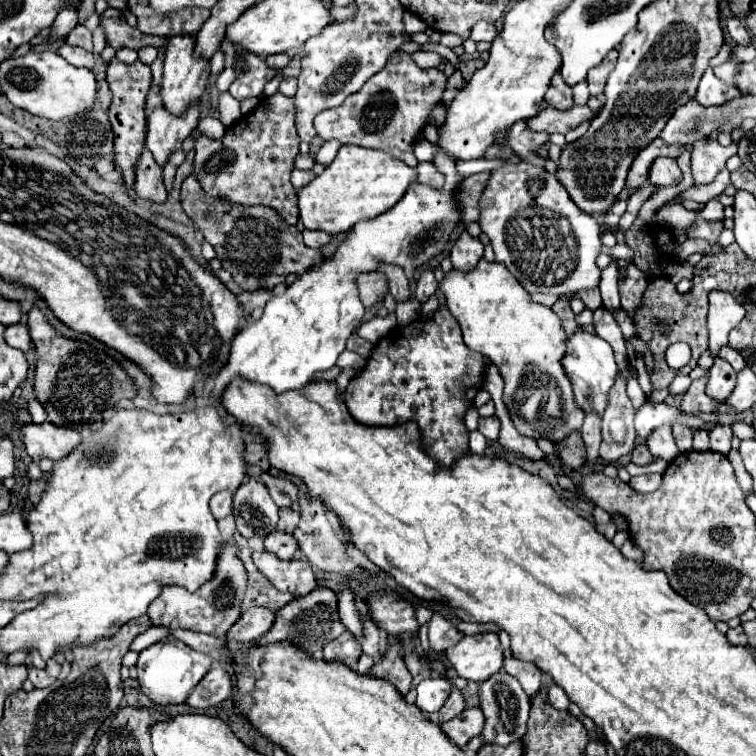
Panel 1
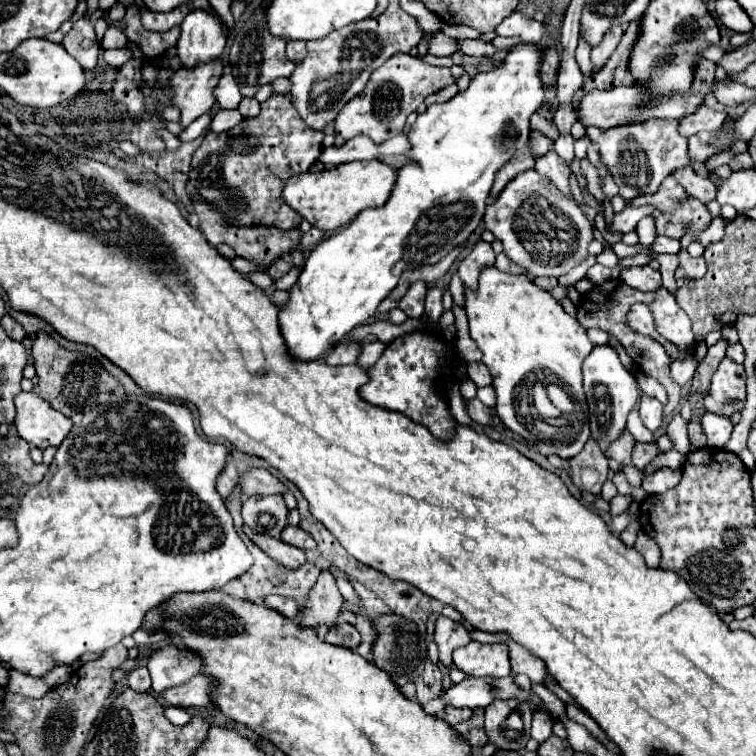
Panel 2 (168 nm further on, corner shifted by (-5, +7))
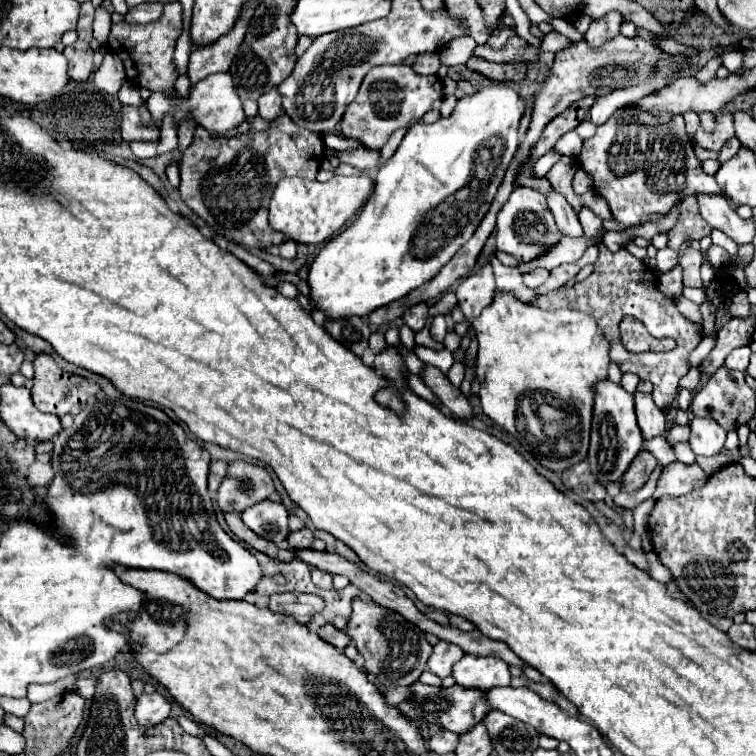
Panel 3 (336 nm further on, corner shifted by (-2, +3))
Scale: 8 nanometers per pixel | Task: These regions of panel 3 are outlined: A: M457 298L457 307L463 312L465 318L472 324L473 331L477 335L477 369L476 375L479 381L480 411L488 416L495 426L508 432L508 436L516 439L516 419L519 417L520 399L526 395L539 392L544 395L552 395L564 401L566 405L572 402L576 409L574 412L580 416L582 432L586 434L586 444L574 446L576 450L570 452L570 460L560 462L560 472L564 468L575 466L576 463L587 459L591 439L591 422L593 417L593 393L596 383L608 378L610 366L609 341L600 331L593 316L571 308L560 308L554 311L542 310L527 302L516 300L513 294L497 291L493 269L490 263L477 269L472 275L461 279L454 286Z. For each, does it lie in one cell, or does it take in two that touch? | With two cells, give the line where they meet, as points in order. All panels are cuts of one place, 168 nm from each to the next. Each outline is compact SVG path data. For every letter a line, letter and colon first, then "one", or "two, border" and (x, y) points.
A: two, border (496, 290), (491, 302), (470, 322)

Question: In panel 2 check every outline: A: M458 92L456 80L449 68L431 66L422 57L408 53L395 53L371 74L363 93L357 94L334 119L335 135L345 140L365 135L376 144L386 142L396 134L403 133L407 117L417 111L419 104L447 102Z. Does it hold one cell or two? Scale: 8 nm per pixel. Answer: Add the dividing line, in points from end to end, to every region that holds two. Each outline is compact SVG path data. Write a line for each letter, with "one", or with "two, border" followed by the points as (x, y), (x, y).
A: two, border (455, 83), (453, 82), (430, 93), (424, 101)

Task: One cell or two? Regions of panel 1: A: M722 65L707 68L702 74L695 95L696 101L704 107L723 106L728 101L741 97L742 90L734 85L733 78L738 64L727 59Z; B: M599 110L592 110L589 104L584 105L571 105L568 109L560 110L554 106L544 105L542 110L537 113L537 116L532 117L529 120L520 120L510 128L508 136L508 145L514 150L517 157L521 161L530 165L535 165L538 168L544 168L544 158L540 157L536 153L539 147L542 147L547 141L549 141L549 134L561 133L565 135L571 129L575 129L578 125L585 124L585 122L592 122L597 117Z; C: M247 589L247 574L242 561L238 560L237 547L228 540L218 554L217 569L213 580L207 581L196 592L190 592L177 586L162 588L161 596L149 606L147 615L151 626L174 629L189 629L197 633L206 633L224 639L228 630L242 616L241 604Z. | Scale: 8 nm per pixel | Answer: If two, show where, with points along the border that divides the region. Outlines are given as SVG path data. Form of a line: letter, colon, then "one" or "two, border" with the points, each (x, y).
A: two, border (712, 69), (711, 71), (715, 76), (724, 81), (733, 82)
B: two, border (527, 120), (527, 124), (533, 130), (545, 131), (548, 134)
C: one

